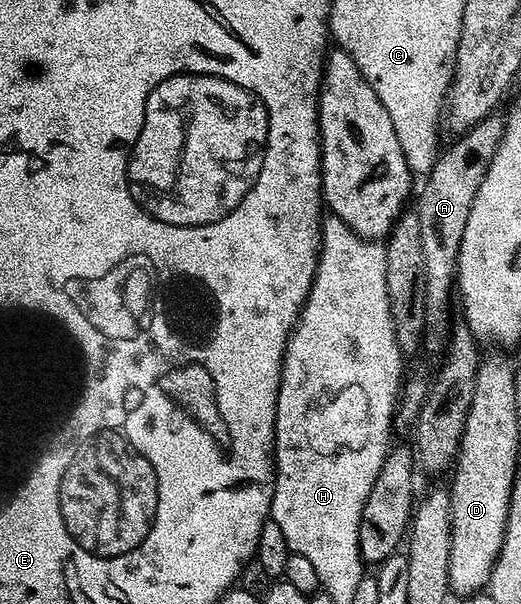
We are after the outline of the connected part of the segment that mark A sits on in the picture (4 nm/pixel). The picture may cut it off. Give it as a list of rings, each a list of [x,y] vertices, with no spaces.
[[[501,114],[484,116],[475,126],[456,137],[457,140],[449,149],[442,151],[437,157],[435,166],[424,177],[421,193],[417,196],[415,211],[420,225],[420,241],[423,242],[423,282],[425,283],[425,322],[427,325],[427,346],[433,352],[440,353],[451,328],[449,320],[449,290],[455,286],[457,255],[463,242],[463,230],[467,226],[467,214],[471,214],[471,206],[475,202],[475,194],[479,194],[479,186],[483,186],[483,178],[487,174],[487,166],[491,166],[491,158],[495,158],[495,150],[505,133],[505,117]]]

